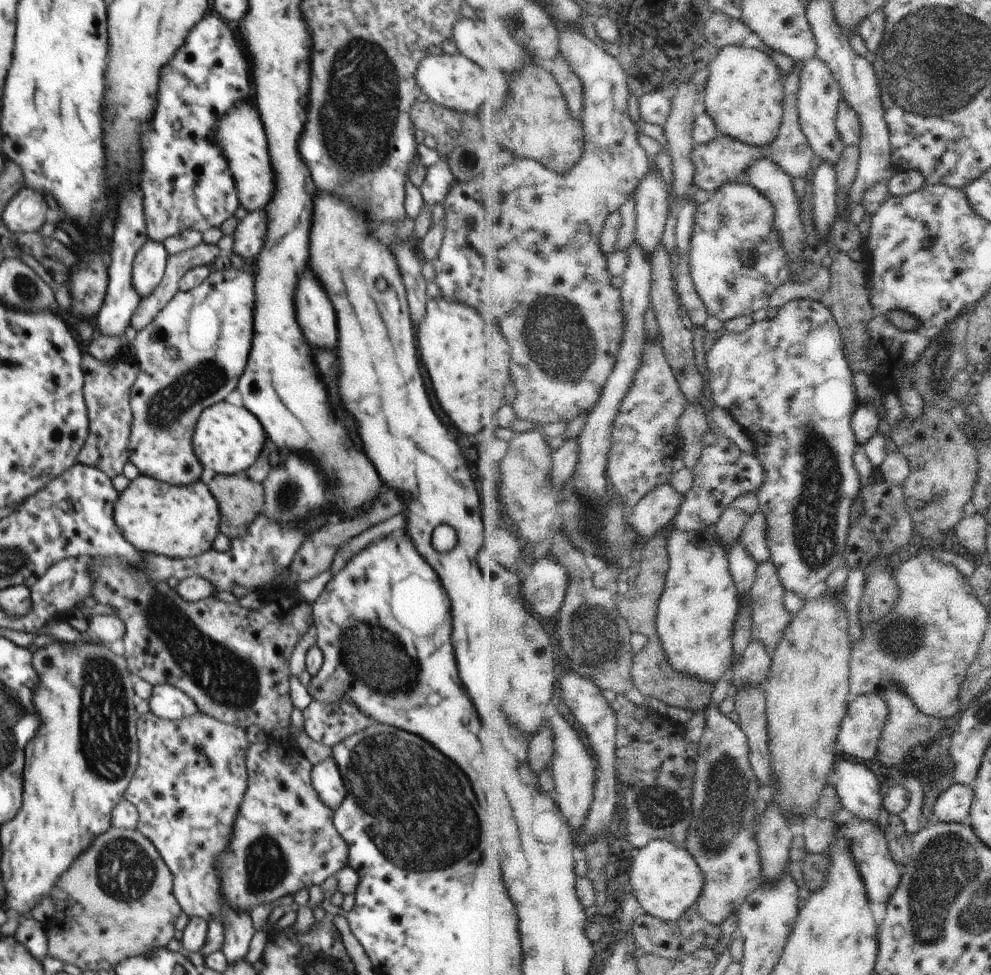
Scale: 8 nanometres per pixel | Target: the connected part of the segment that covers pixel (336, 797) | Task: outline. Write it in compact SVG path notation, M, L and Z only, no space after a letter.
M333 756L313 766L311 782L320 800L333 811L345 800L346 790Z

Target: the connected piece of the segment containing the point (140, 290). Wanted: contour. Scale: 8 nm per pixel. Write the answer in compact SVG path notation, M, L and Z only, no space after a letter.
M147 241L136 254L131 273L134 291L142 299L148 297L162 281L168 252L160 242Z

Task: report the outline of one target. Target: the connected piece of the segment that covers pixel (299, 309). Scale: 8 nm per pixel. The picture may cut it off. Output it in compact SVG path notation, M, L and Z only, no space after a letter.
M312 270L310 276L304 272L296 286L296 320L316 348L336 346L336 312Z

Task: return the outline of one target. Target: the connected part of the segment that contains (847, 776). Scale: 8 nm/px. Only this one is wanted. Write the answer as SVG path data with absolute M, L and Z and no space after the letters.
M850 760L840 762L838 768L840 780L836 788L844 807L861 820L878 823L885 808L885 795L876 772Z

